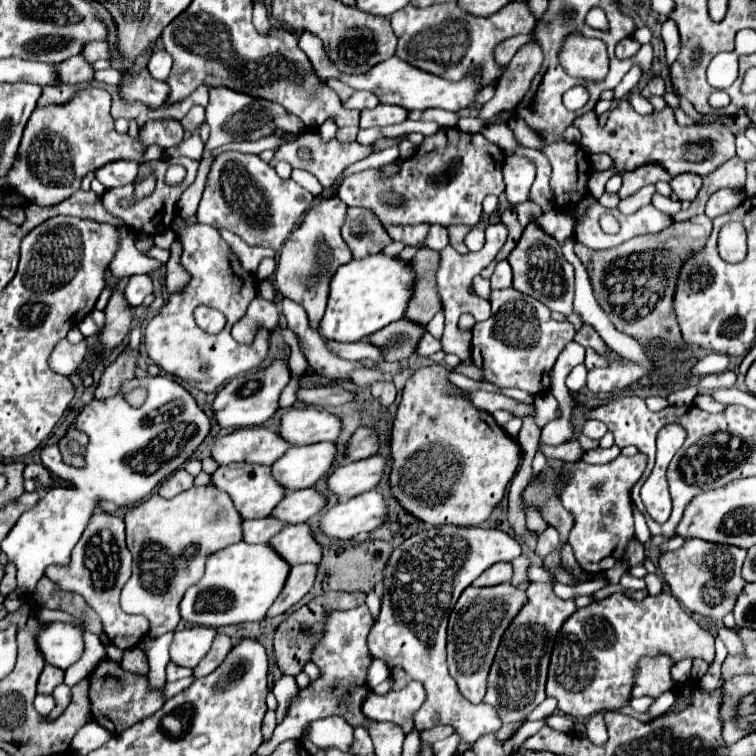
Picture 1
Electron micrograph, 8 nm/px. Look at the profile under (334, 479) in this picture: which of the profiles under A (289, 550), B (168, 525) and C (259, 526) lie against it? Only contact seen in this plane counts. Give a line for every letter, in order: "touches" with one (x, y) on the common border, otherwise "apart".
A: apart
B: apart
C: apart

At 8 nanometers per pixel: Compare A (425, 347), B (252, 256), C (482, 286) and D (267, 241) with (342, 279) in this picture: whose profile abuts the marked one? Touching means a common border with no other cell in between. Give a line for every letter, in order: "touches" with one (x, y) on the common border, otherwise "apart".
A: apart
B: apart
C: apart
D: apart

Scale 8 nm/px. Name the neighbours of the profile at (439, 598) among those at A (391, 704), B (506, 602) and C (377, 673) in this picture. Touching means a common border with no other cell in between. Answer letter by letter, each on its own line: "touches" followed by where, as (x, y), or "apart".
A: touches (423, 700)
B: touches (446, 649)
C: touches (385, 663)

